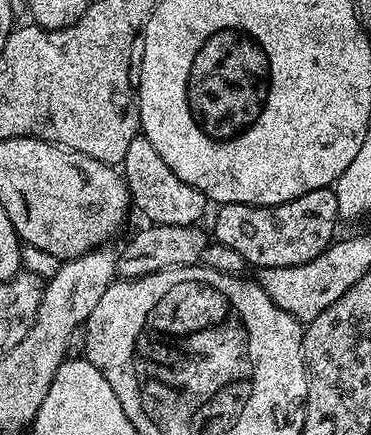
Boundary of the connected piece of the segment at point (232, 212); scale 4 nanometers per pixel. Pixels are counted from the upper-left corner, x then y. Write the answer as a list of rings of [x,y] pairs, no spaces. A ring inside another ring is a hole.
[[[328,187],[309,191],[292,201],[286,201],[280,205],[219,205],[219,214],[215,217],[214,240],[225,243],[225,247],[233,247],[238,251],[241,259],[245,259],[248,266],[256,270],[268,269],[269,267],[293,267],[301,263],[309,263],[309,259],[317,259],[336,240],[335,224],[340,224],[341,218],[337,207],[337,195],[334,188]]]

